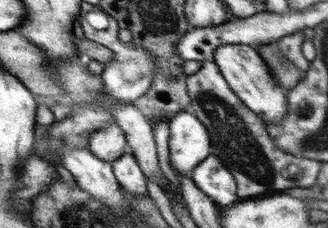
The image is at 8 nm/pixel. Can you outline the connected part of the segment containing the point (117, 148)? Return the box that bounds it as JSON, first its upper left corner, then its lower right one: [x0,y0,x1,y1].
[88,123,130,164]

